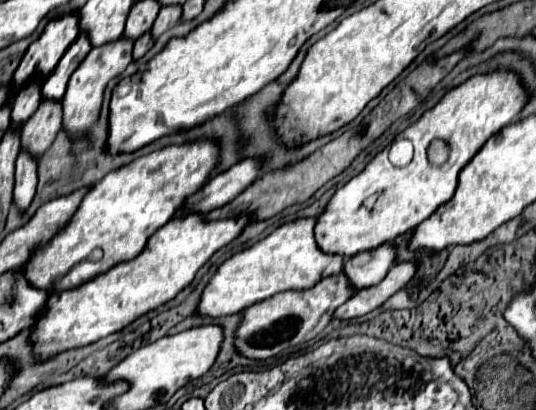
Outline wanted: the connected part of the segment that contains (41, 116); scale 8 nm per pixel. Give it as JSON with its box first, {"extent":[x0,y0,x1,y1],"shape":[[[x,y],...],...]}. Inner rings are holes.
{"extent":[21,100,61,158],"shape":[[[41,100],[31,120],[27,120],[27,124],[21,128],[21,148],[27,148],[35,154],[35,158],[39,158],[51,146],[59,130],[61,104],[55,104],[55,100]]]}

